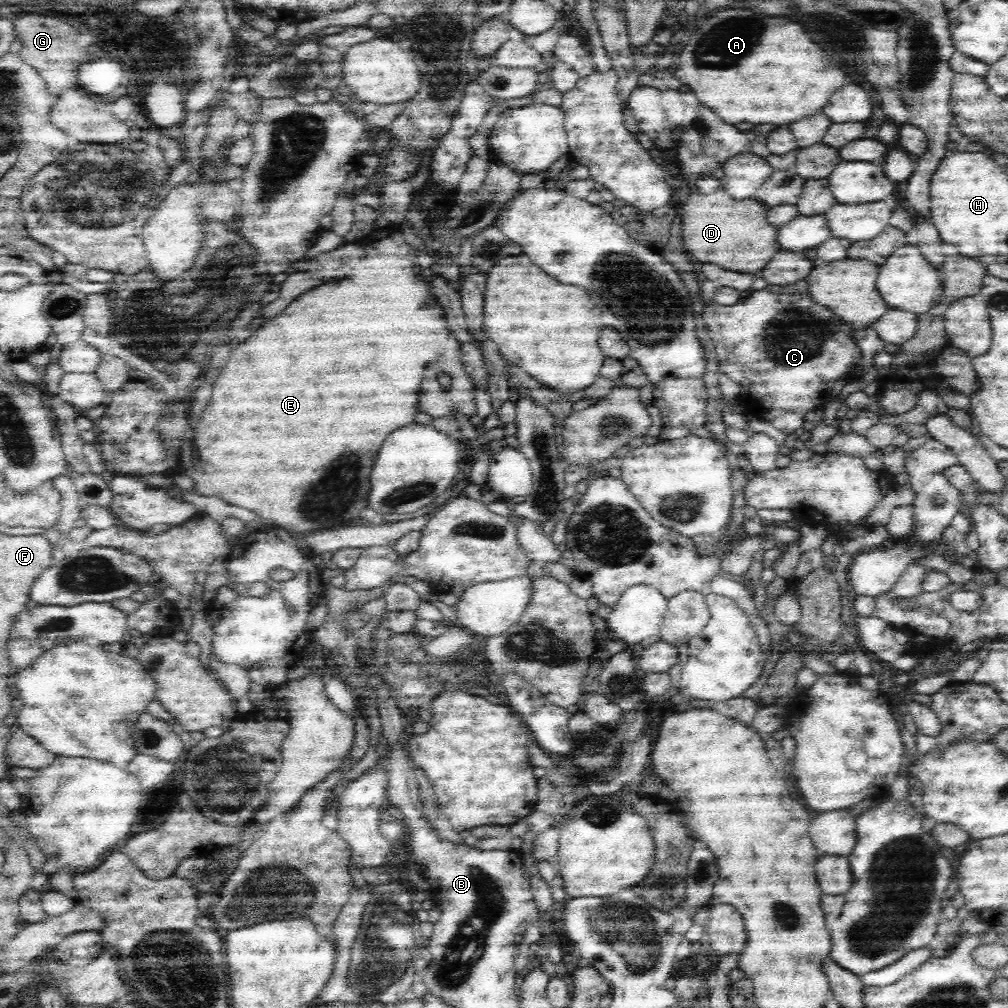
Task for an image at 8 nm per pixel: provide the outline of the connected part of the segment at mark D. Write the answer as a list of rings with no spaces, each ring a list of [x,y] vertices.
[[[722,188],[716,190],[714,194],[692,194],[684,206],[684,216],[682,216],[682,236],[684,236],[684,246],[690,254],[696,256],[700,262],[708,264],[718,264],[724,270],[732,272],[760,272],[766,268],[766,264],[772,260],[776,252],[780,252],[780,246],[776,242],[778,230],[766,222],[766,208],[756,202],[756,200],[734,200],[730,198]]]

